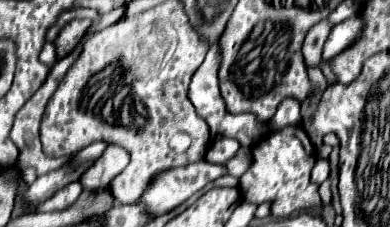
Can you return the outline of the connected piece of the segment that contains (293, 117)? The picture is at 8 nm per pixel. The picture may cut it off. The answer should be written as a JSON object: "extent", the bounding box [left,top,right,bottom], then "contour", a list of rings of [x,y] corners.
{"extent":[270,97,300,129],"contour":[[[286,97],[286,101],[282,101],[274,113],[274,117],[270,119],[270,129],[282,129],[284,125],[294,125],[300,123],[300,101],[294,101],[294,97]]]}

